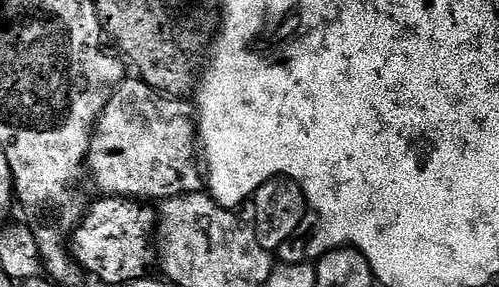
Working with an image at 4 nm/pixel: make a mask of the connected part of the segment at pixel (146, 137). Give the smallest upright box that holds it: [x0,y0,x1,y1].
[88,78,204,201]

